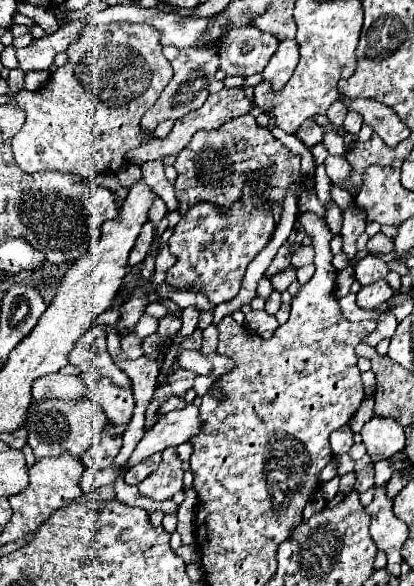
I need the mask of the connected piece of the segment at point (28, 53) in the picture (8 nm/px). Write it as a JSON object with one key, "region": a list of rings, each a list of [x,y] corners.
{"region":[[[76,19],[70,23],[62,23],[60,29],[52,35],[46,35],[44,39],[34,39],[28,47],[18,49],[18,61],[20,61],[20,69],[24,71],[42,71],[42,69],[50,69],[48,61],[54,61],[56,53],[66,51],[70,43],[74,43],[80,35],[80,31],[84,29],[86,19]]]}

